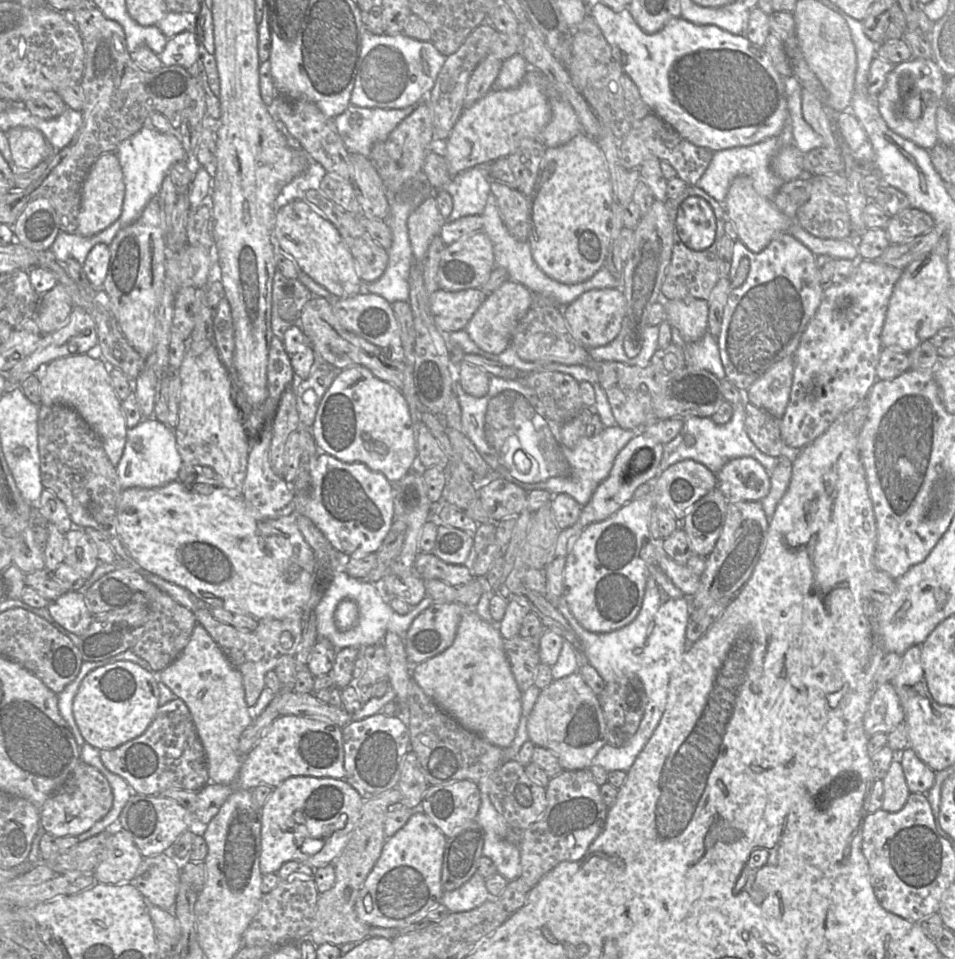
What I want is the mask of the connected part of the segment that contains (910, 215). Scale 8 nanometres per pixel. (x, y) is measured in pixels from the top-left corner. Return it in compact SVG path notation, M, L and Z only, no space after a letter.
M909 207L890 217L885 230L891 245L900 244L925 234L935 227L933 218L926 212Z

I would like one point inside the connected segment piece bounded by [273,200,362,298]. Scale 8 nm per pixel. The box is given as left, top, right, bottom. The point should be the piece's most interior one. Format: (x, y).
(314, 244)

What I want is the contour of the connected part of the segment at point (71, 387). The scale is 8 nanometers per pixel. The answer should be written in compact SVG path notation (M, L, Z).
M88 355L69 356L56 359L41 372L34 373L40 379L41 404L51 406L63 404L72 407L97 433L110 462L116 466L123 454L127 426L118 398L109 376L109 366L103 359Z

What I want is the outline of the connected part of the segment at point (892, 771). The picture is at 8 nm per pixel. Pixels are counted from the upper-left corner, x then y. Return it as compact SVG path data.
M892 760L882 781L884 789L882 809L888 812L900 811L911 794L900 761Z

